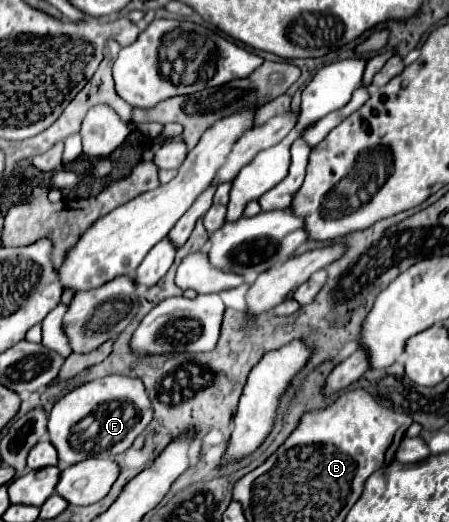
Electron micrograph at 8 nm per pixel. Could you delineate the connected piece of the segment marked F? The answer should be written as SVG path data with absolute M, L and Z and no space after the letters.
M112 374L74 388L54 404L48 418L48 434L58 452L58 466L72 466L102 452L106 456L122 454L152 422L152 416L154 410L140 378Z

